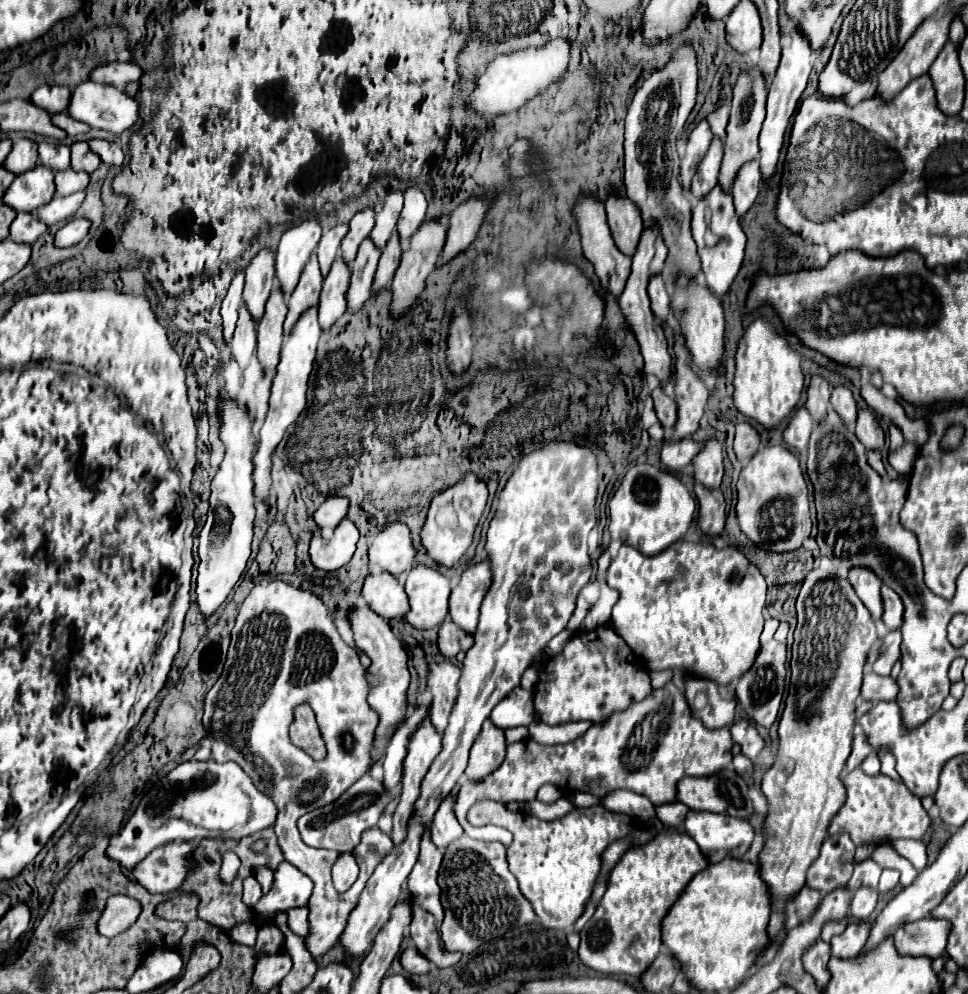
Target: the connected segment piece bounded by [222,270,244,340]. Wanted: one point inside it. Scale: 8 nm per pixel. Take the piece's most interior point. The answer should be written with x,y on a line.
233,299

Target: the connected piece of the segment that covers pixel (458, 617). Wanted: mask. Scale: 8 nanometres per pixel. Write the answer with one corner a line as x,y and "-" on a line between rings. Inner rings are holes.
480,562
470,566
462,578
460,584
452,588
450,594
450,616
454,624
458,624
462,630
474,634
480,618
480,604
492,584
490,576
490,564

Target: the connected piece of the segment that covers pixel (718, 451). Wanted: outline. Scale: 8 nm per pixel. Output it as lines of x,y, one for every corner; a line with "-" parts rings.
710,440
702,446
700,454
692,462
694,466
694,482
708,488
716,490
720,488
722,482
722,446
716,440

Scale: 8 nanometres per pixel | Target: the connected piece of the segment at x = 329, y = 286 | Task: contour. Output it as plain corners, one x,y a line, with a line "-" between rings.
336,258
330,274
324,280
324,288
320,294
320,306
318,306
318,320
322,324
322,330
328,330
348,308
346,292
350,286
350,266

